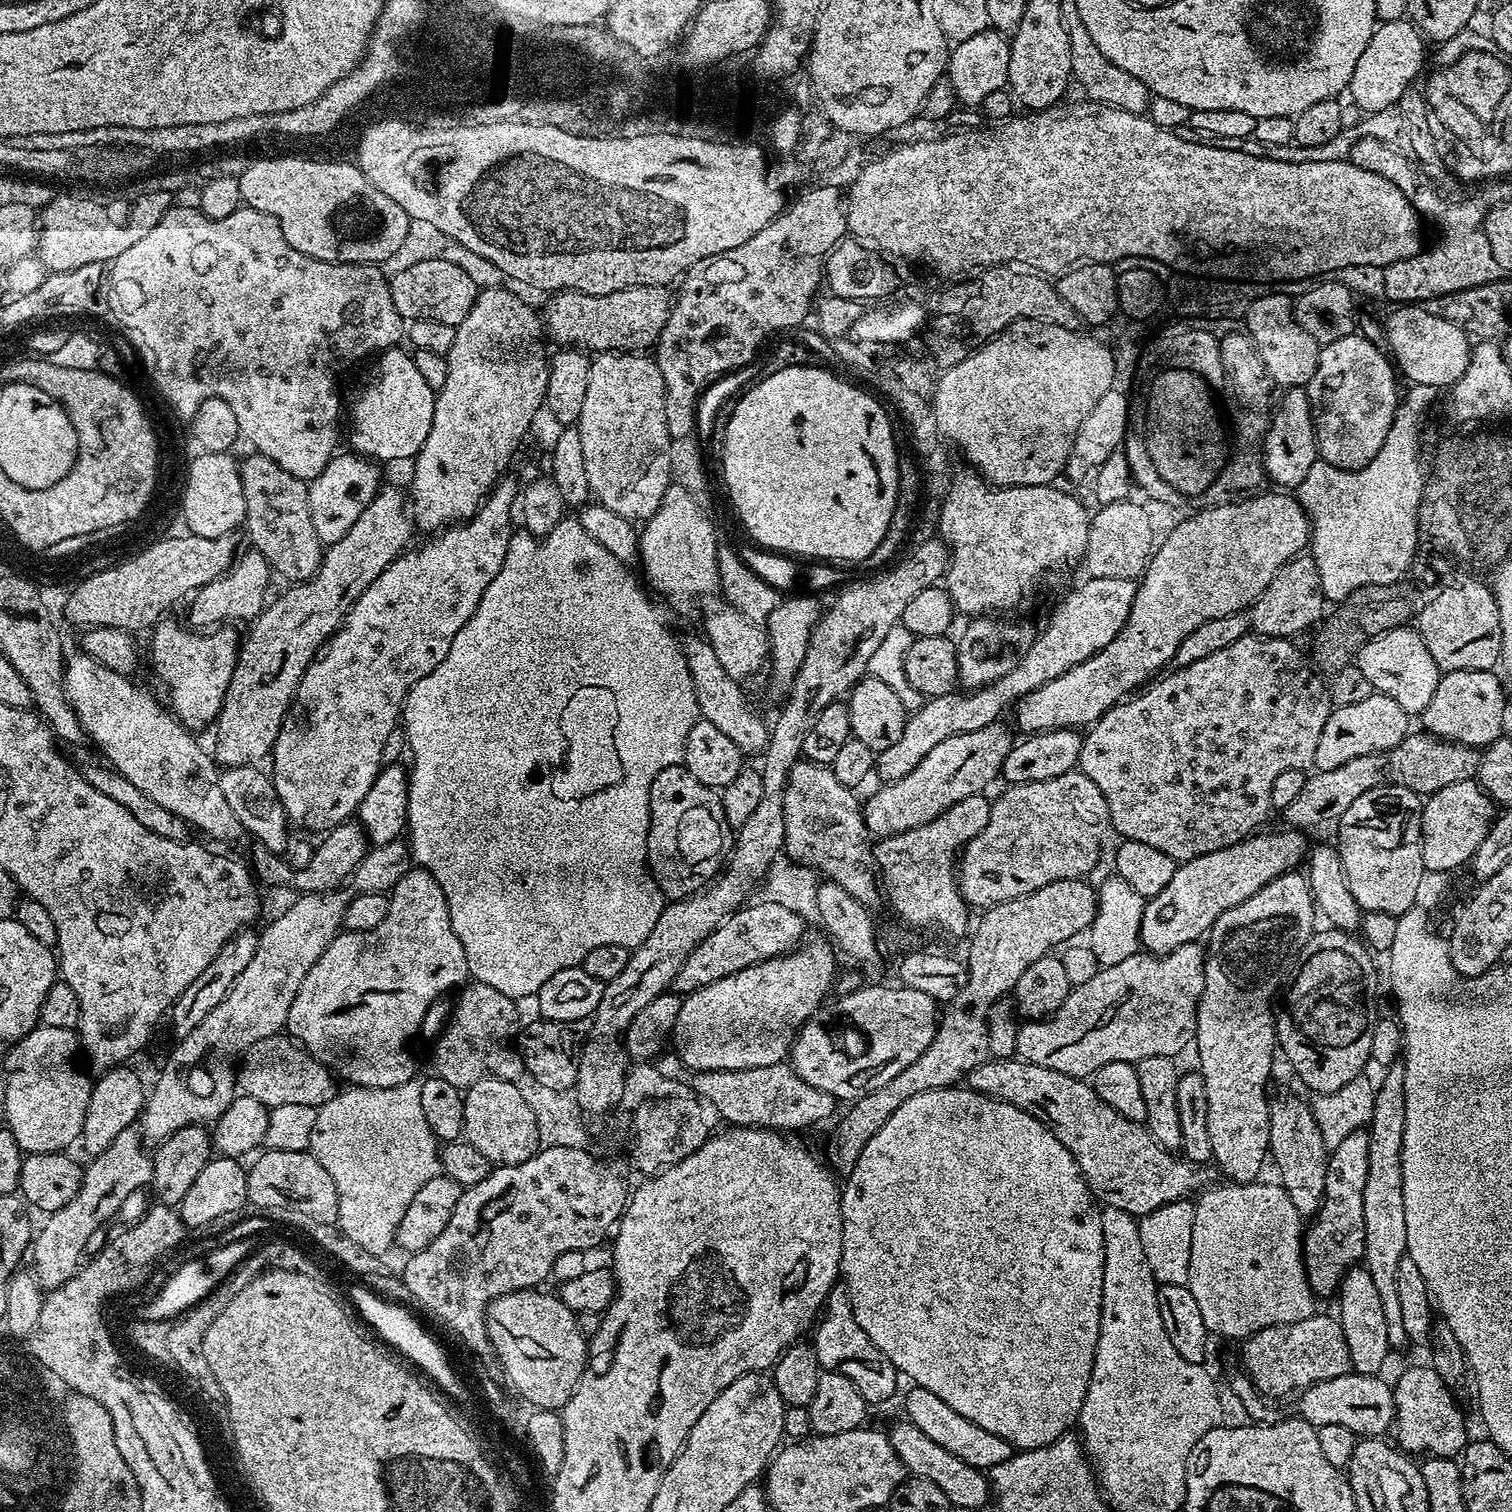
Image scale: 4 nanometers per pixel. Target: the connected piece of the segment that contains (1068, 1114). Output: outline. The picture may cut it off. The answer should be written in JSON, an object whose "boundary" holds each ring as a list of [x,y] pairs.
{"boundary":[[[989,1058],[986,1062],[982,1062],[982,1066],[974,1066],[974,1070],[970,1070],[966,1084],[974,1092],[981,1092],[992,1100],[1001,1100],[1015,1108],[1022,1108],[1048,1125],[1054,1138],[1058,1138],[1058,1142],[1062,1142],[1062,1146],[1066,1146],[1066,1150],[1070,1150],[1070,1154],[1078,1162],[1080,1173],[1088,1183],[1088,1188],[1101,1205],[1118,1206],[1118,1210],[1126,1210],[1131,1216],[1141,1218],[1164,1204],[1178,1202],[1199,1193],[1209,1183],[1207,1167],[1193,1164],[1183,1155],[1163,1148],[1149,1134],[1144,1124],[1130,1122],[1130,1118],[1122,1118],[1122,1114],[1118,1114],[1114,1106],[1106,1106],[1106,1102],[1098,1098],[1098,1094],[1087,1079],[1062,1074],[1046,1066],[1027,1064],[1025,1060],[1019,1058],[1011,1060]]]}

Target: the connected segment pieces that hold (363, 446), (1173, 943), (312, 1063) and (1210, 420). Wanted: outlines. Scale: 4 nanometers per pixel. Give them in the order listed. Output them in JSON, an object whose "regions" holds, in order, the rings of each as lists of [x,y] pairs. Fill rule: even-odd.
{"regions":[[[[400,346],[385,348],[375,357],[376,365],[369,370],[364,385],[352,400],[352,429],[349,432],[347,429],[346,440],[352,443],[353,453],[373,462],[411,461],[422,450],[434,422],[436,392],[418,374],[413,353],[402,349]]],[[[1283,830],[1284,832],[1257,831],[1234,846],[1226,846],[1222,850],[1214,850],[1210,854],[1202,854],[1193,860],[1183,861],[1177,867],[1174,878],[1166,882],[1166,890],[1162,894],[1151,897],[1144,905],[1140,942],[1147,951],[1153,954],[1173,952],[1178,946],[1199,941],[1209,931],[1212,924],[1226,910],[1245,902],[1251,895],[1257,894],[1272,879],[1284,873],[1299,869],[1305,863],[1310,851],[1310,843],[1303,831]]],[[[287,1034],[262,1038],[262,1042],[254,1042],[248,1047],[238,1061],[236,1083],[243,1095],[258,1098],[258,1102],[270,1110],[287,1105],[318,1109],[330,1102],[330,1098],[334,1098],[338,1091],[337,1077]]],[[[1173,368],[1159,373],[1152,382],[1152,393],[1147,393],[1146,396],[1146,443],[1149,456],[1153,459],[1158,474],[1177,494],[1181,497],[1203,497],[1204,491],[1214,482],[1226,461],[1224,432],[1220,429],[1220,420],[1216,417],[1216,408],[1212,405],[1211,394],[1208,393],[1211,392],[1209,385],[1192,372]]]]}

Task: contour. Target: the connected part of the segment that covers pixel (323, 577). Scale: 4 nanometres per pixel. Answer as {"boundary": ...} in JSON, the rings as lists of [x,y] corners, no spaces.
{"boundary":[[[381,487],[371,502],[358,514],[358,522],[346,530],[338,542],[327,545],[320,557],[320,568],[308,580],[302,580],[288,586],[277,600],[269,599],[260,615],[251,621],[248,637],[239,641],[240,653],[236,656],[234,674],[230,674],[230,686],[226,686],[226,698],[222,710],[216,718],[216,748],[214,759],[224,768],[237,768],[243,764],[259,765],[259,760],[267,761],[276,744],[280,731],[286,727],[284,720],[288,716],[288,707],[296,700],[296,690],[317,650],[336,633],[344,622],[345,616],[354,606],[354,602],[409,547],[408,539],[414,533],[414,520],[410,515],[406,496],[396,488]]]}

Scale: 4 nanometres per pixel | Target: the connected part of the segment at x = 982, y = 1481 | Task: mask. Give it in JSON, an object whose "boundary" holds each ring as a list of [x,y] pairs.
{"boundary":[[[908,1418],[901,1419],[890,1428],[890,1439],[905,1469],[913,1476],[930,1478],[930,1482],[934,1482],[934,1486],[940,1487],[946,1493],[946,1498],[950,1498],[953,1509],[980,1508],[984,1503],[985,1507],[990,1500],[990,1481],[987,1475],[981,1469],[967,1465],[961,1458],[950,1454],[944,1446],[918,1430],[918,1426],[912,1424]]]}

